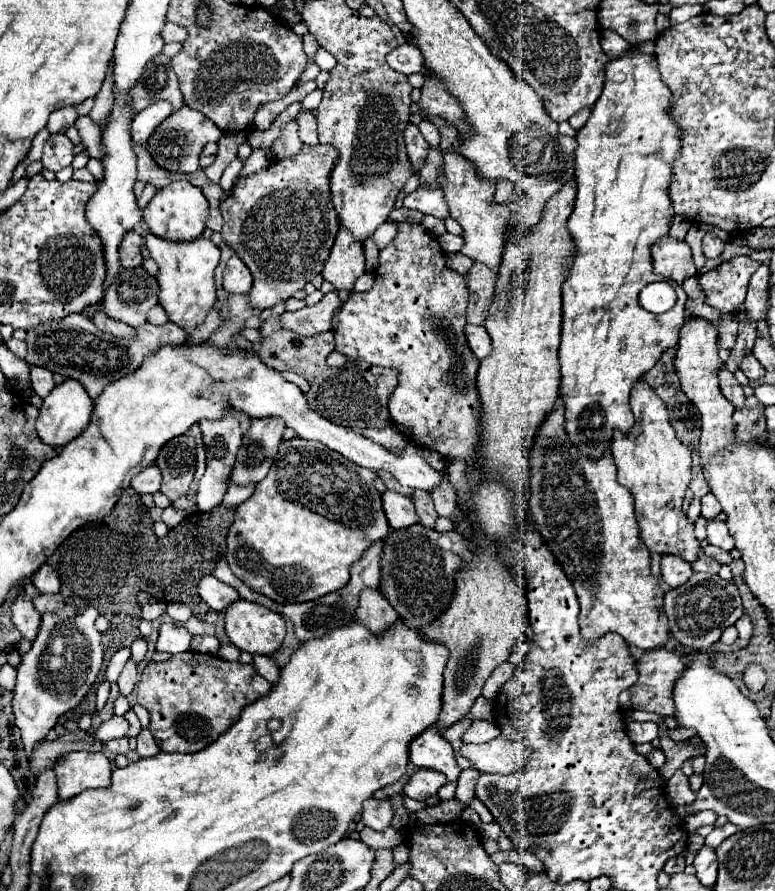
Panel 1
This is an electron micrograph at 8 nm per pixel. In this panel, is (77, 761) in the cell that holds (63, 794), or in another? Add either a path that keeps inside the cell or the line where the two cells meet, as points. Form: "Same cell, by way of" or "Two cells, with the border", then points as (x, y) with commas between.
Same cell, by way of (68, 789)

